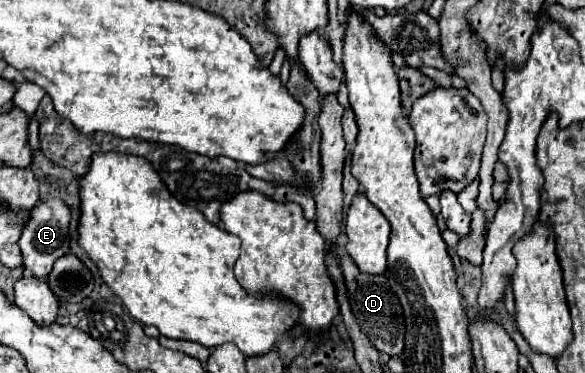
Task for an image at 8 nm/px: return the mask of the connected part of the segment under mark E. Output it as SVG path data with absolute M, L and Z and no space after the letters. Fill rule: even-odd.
M49 199L41 201L31 209L31 217L25 223L25 229L19 239L19 247L23 251L23 263L25 267L37 277L47 279L47 275L53 269L53 263L69 253L69 223L71 223L71 209L61 199Z

